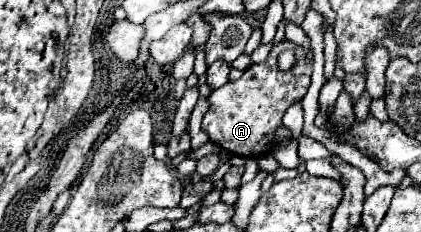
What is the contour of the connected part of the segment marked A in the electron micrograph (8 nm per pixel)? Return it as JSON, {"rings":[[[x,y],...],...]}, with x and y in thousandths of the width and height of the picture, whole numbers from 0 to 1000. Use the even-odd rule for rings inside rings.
{"rings":[[[689,172],[651,190],[641,241],[618,276],[594,276],[575,336],[561,353],[542,353],[527,379],[508,388],[494,414],[494,483],[480,509],[480,560],[494,569],[499,612],[527,629],[537,655],[575,672],[575,681],[618,681],[651,638],[656,560],[670,543],[675,483],[713,440],[736,371],[741,319],[741,216],[727,216]],[[675,216],[703,224],[703,284],[689,310],[665,310],[656,284],[656,250]]]}

